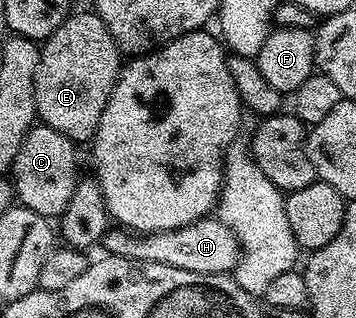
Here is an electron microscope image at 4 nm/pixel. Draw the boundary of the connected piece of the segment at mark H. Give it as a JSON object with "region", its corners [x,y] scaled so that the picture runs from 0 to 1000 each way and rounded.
{"region":[[[579,679],[514,717],[433,736],[390,736],[348,717],[309,717],[295,726],[292,774],[292,796],[323,811],[480,830],[480,843],[514,843],[514,855],[573,862],[643,862],[663,852],[680,792],[677,764],[669,761],[660,730],[649,730],[649,717],[638,717],[638,704],[626,704],[607,679]]]}

